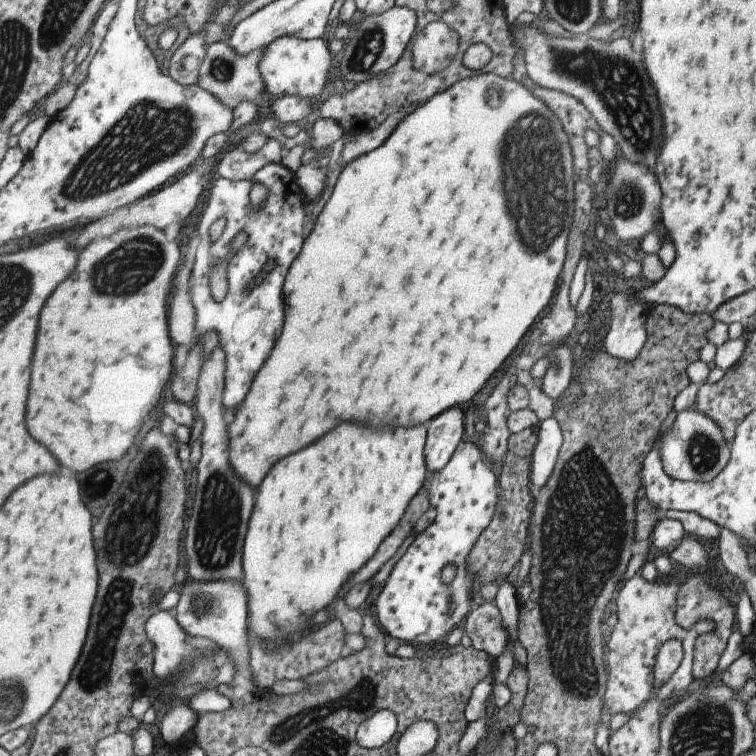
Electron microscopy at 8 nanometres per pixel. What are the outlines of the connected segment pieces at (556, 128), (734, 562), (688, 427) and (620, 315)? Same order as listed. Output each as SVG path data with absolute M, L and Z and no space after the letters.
M485 73L458 80L446 91L418 105L396 126L382 146L344 166L312 233L287 273L283 287L286 326L282 338L278 338L266 366L254 376L250 392L244 402L236 406L234 420L228 424L228 462L237 475L256 491L276 460L318 440L322 434L338 426L338 422L354 420L368 426L386 426L386 422L394 426L424 425L450 406L463 407L464 402L478 394L514 352L536 318L548 310L557 294L575 216L572 164L573 155L566 132L548 106L512 77Z
M719 527L719 529L721 530L718 538L720 540L720 544L718 544L720 560L729 573L742 580L752 572L748 566L746 552L744 552L744 541L726 528Z
M694 408L677 414L675 424L666 435L657 437L663 470L673 480L706 483L718 477L731 458L730 444L723 438L722 430L714 420Z
M633 294L612 296L610 302L610 328L602 348L606 354L634 361L647 342L647 324L644 316L644 302L638 302Z

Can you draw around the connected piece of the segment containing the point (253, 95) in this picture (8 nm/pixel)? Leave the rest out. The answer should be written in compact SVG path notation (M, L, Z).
M226 41L213 43L207 48L197 85L206 93L220 99L226 107L232 110L236 109L243 101L253 101L256 104L267 102L269 98L258 69L258 62L263 56L263 50L259 49L246 57L240 57L230 49Z

